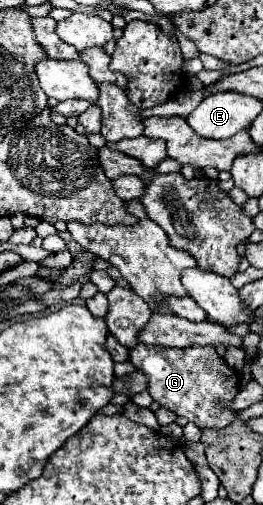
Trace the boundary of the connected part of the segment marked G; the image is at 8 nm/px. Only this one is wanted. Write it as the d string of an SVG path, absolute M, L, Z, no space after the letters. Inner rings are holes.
M138 345L130 349L130 363L142 369L150 381L148 393L162 407L186 417L200 429L214 427L222 429L236 419L236 413L228 407L240 389L240 377L230 369L214 347L158 347L158 345Z

